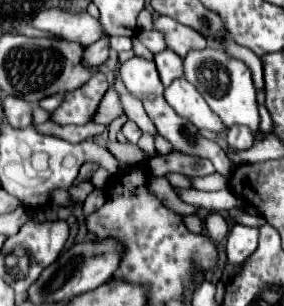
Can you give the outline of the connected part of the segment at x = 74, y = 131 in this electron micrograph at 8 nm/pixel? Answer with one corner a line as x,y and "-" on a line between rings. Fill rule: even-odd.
45,122
45,124
37,124
35,126
39,132
43,134
49,134
49,136
57,136
57,138
63,138
71,144
77,144
77,142
83,142
91,136
97,136
101,134
107,126
99,126
95,122
87,122
87,124
69,124
69,126
59,126
59,124
53,124
53,122

